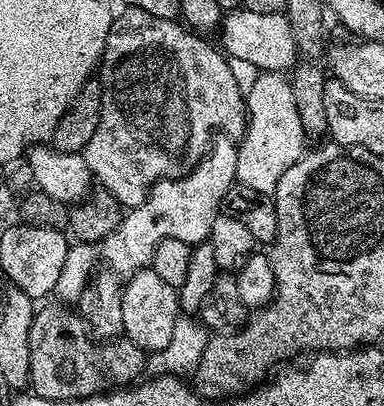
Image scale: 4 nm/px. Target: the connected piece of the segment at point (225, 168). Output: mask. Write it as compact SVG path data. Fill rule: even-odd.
M215 137L212 149L190 173L183 178L164 178L157 182L150 188L144 204L129 207L123 213L120 225L105 240L97 245L89 242L71 245L68 260L64 260L64 272L60 272L57 297L70 300L80 297L99 265L98 254L109 269L129 276L149 267L156 248L165 238L191 244L207 241L212 224L222 209L224 192L228 192L228 188L235 183L237 154L238 147L229 137Z

